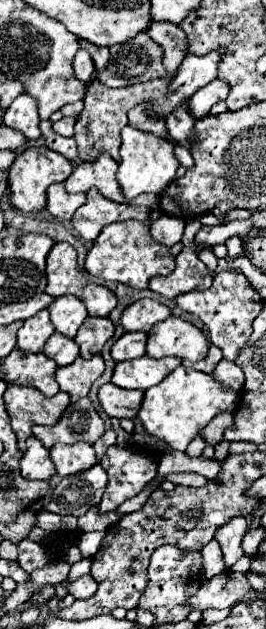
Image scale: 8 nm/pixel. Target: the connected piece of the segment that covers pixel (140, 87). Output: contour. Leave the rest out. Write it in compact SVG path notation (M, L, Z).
M219 51L207 53L203 57L197 57L197 55L189 53L185 57L185 61L181 63L181 67L179 67L179 71L177 71L177 75L173 79L161 77L161 79L153 79L153 81L147 81L147 83L137 83L137 85L131 85L131 87L121 87L121 89L109 89L109 87L101 85L99 81L89 83L87 85L87 95L83 99L85 109L77 117L75 135L73 135L73 139L77 141L79 157L83 161L93 161L95 157L99 157L105 151L115 161L119 161L119 147L121 147L121 135L119 133L127 125L127 111L131 107L135 107L135 105L149 103L151 111L155 115L165 117L167 113L171 113L175 109L175 105L183 103L195 91L199 91L201 87L205 87L207 83L211 83L217 77L219 61L221 61L221 53Z

